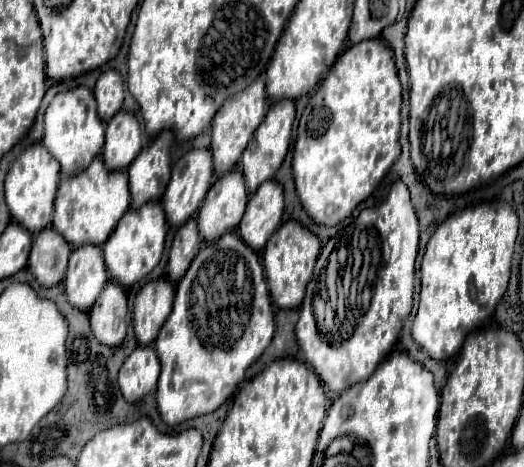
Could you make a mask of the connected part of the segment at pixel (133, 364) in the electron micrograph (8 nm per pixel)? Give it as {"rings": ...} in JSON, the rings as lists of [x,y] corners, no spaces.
{"rings":[[[137,347],[119,371],[119,389],[129,403],[137,403],[143,395],[157,387],[159,359],[153,347]]]}

